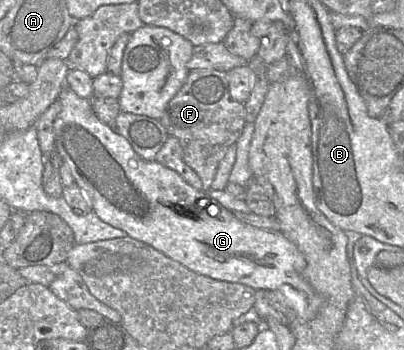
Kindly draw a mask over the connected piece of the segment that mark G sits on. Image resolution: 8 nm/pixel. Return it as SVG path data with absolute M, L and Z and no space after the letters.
M65 86L59 95L61 111L54 121L55 150L74 177L75 184L89 200L92 211L105 223L124 231L179 262L189 270L212 279L241 283L257 290L277 290L298 321L313 320L324 305L323 297L303 277L306 260L297 246L284 234L267 231L238 220L232 211L208 197L206 191L189 185L174 170L157 161L146 161L132 148L126 138L115 133L98 119L92 100L78 96Z

